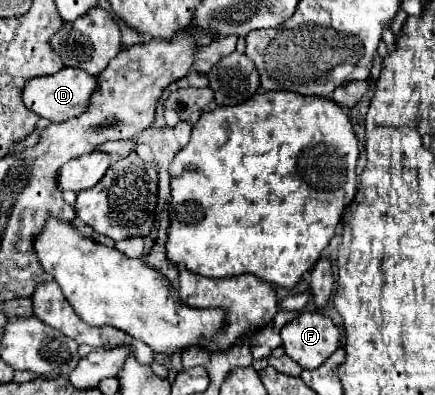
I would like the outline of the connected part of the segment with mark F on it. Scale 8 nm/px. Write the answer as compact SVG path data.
M303 311L281 329L285 353L303 369L315 369L339 349L339 329L321 315Z

